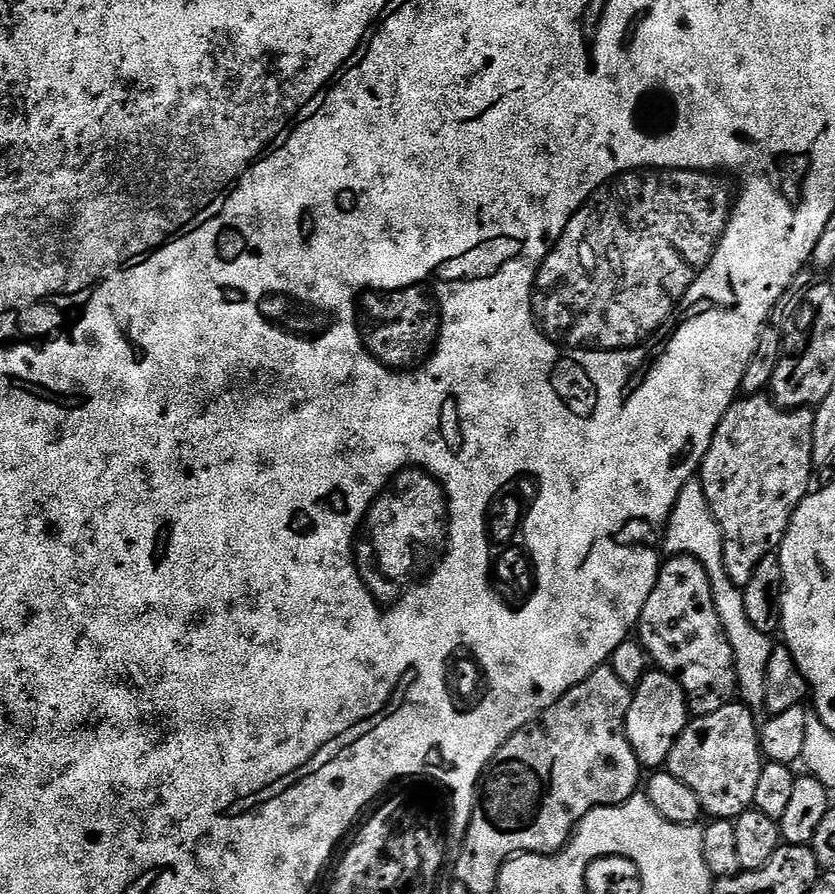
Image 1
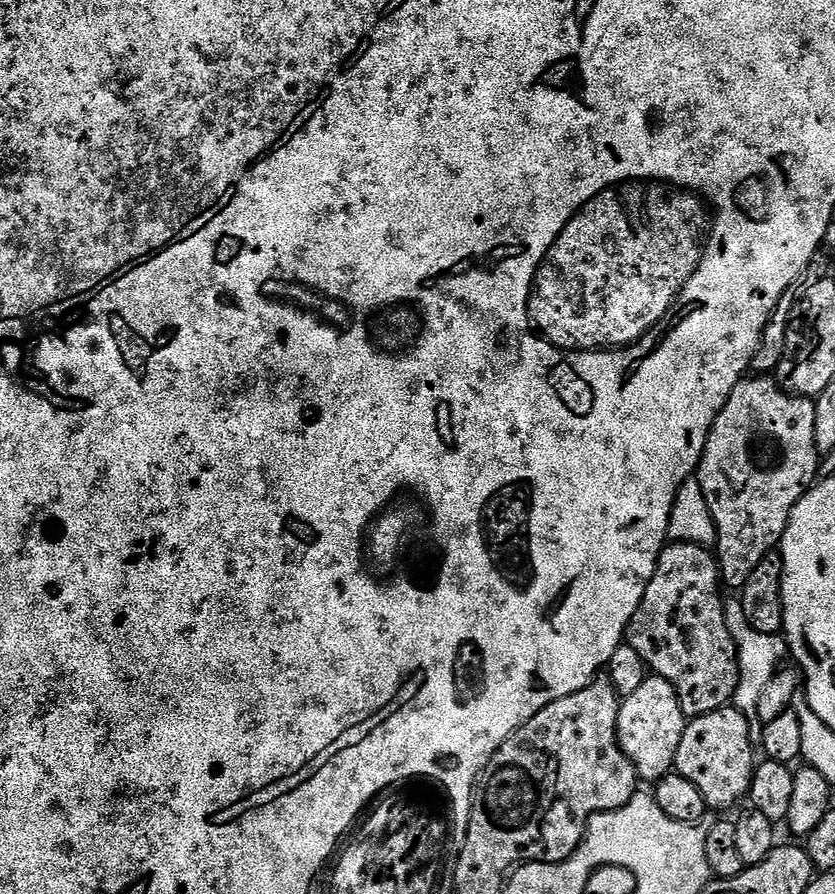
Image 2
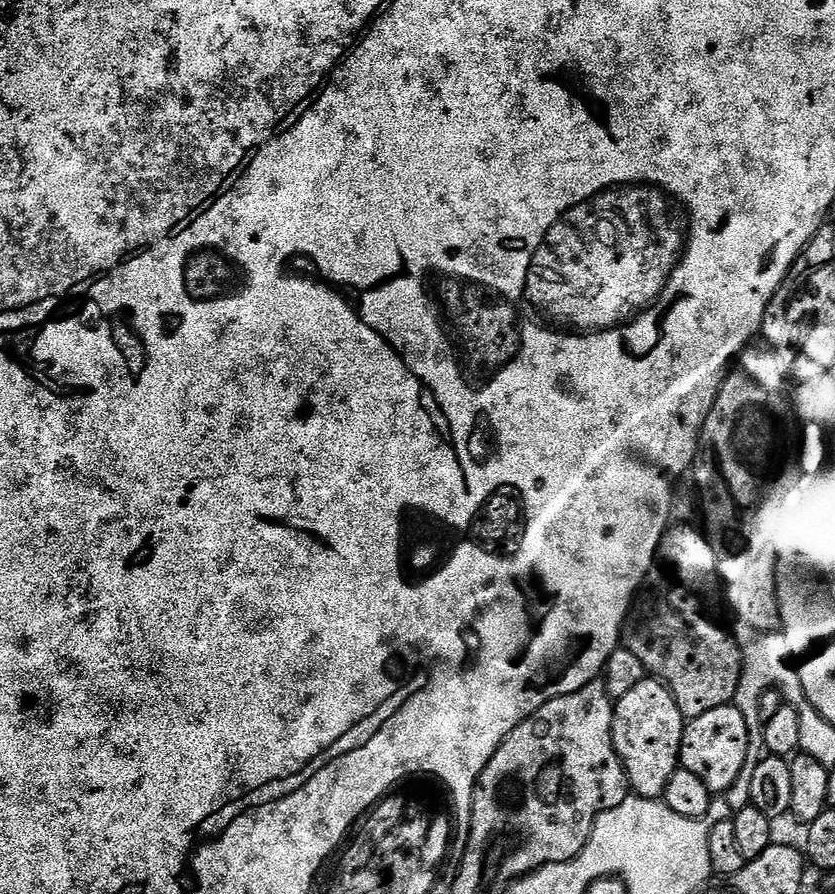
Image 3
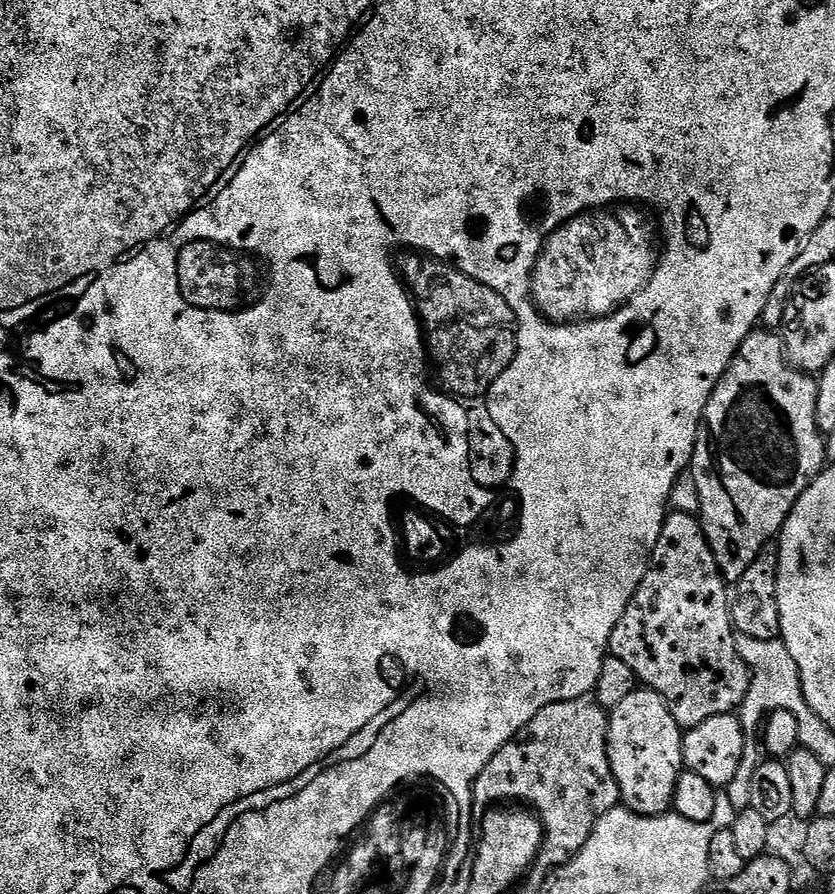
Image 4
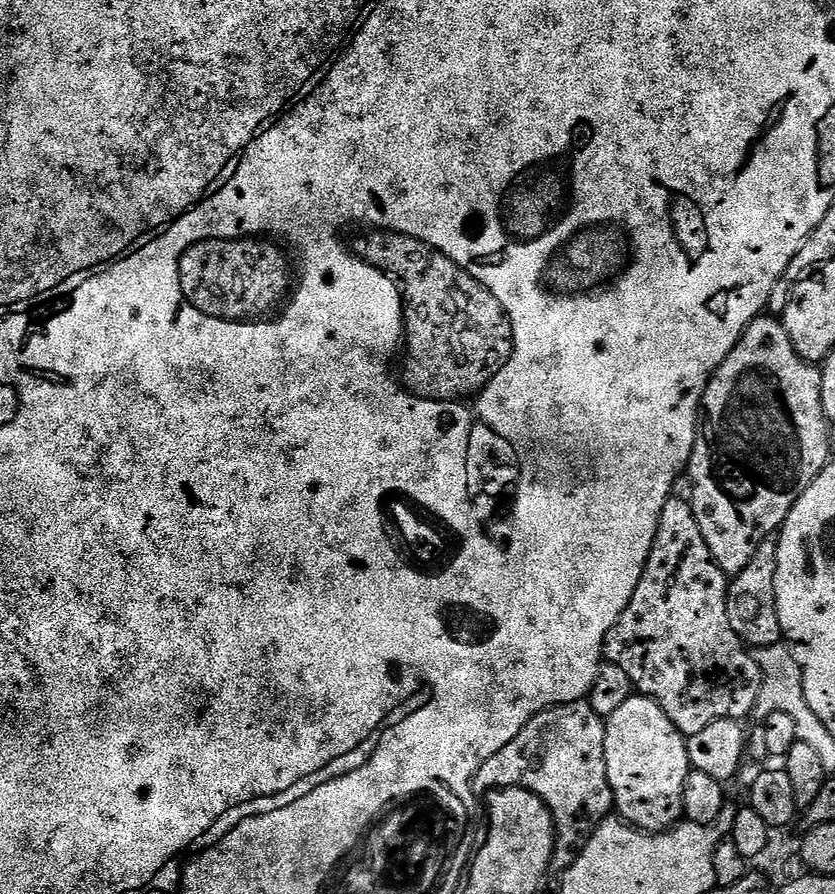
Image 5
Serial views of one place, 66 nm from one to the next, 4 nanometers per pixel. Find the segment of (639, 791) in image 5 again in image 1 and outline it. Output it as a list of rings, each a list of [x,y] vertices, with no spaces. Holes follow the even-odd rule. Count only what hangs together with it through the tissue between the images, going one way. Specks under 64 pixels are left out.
[[[650,670],[633,691],[630,710],[626,714],[626,734],[638,762],[645,769],[660,770],[668,763],[674,742],[687,726],[690,713],[679,679],[671,672]]]

